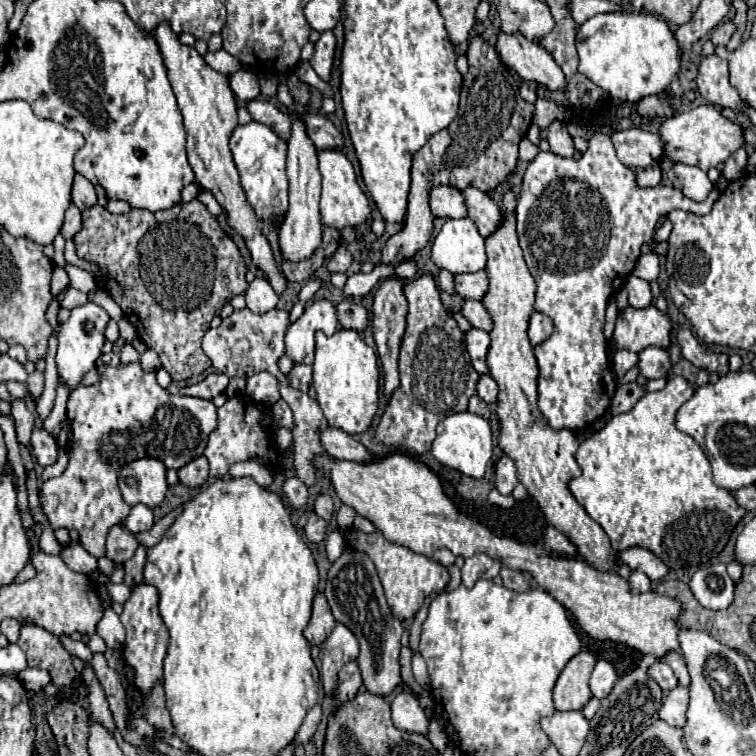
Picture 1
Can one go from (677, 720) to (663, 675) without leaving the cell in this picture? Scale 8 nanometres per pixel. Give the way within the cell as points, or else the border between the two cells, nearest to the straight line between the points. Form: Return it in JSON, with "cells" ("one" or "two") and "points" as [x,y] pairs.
{"cells":"two","points":[[664,694],[667,694],[670,690],[673,690],[679,683]]}

